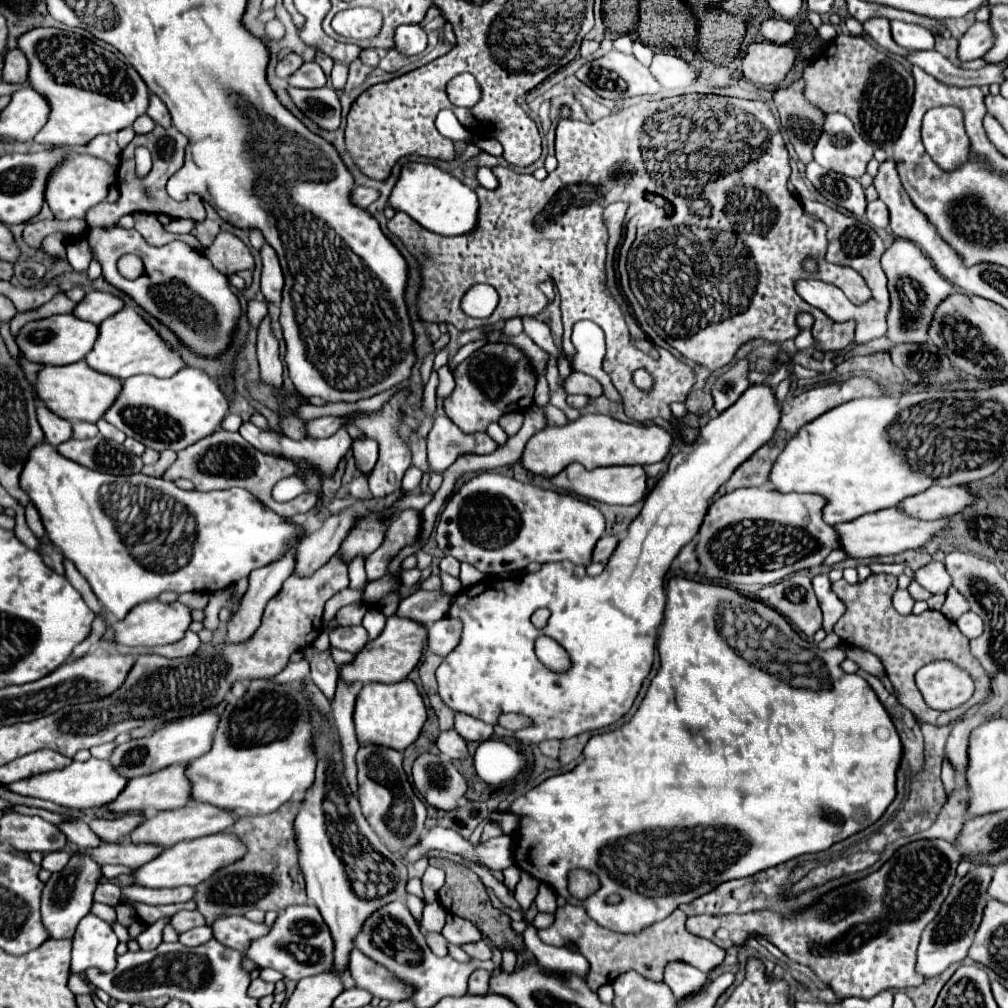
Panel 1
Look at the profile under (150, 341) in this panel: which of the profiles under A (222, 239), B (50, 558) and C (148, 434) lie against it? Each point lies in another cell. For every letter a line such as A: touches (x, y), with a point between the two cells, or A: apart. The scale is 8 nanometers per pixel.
A: apart
B: apart
C: touches (153, 375)

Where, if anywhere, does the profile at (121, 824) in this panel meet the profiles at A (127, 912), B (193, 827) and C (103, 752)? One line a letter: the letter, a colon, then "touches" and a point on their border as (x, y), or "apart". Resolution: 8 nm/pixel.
A: apart
B: touches (136, 826)
C: apart

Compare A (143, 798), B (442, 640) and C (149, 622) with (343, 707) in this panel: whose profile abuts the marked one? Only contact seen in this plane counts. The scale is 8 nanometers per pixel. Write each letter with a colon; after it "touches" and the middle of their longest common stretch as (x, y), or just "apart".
A: apart
B: apart
C: apart

